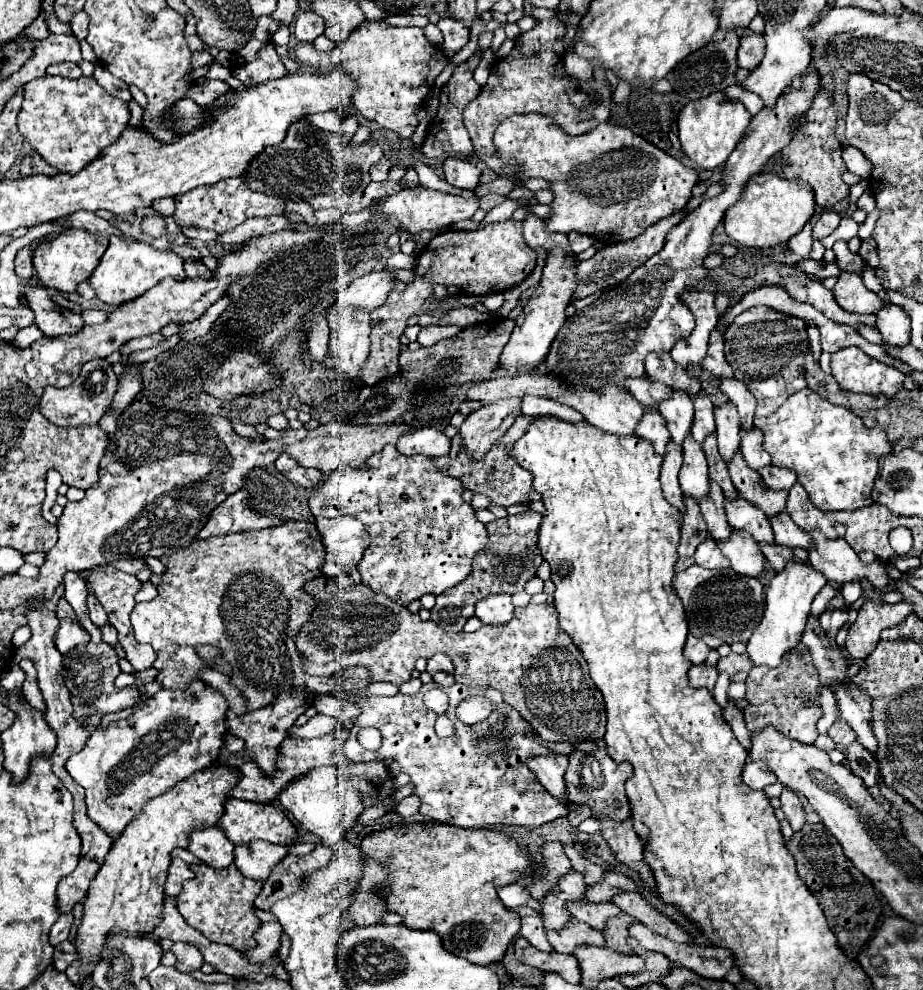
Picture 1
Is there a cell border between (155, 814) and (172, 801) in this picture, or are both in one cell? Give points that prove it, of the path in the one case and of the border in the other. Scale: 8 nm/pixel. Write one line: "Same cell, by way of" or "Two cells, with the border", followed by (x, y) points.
Same cell, by way of (156, 812)

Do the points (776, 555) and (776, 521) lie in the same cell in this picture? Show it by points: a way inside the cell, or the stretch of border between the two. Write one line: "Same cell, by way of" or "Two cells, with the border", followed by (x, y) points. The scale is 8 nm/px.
Two cells, with the border (776, 543), (780, 544), (782, 547), (799, 547), (805, 549), (806, 551), (810, 551)

